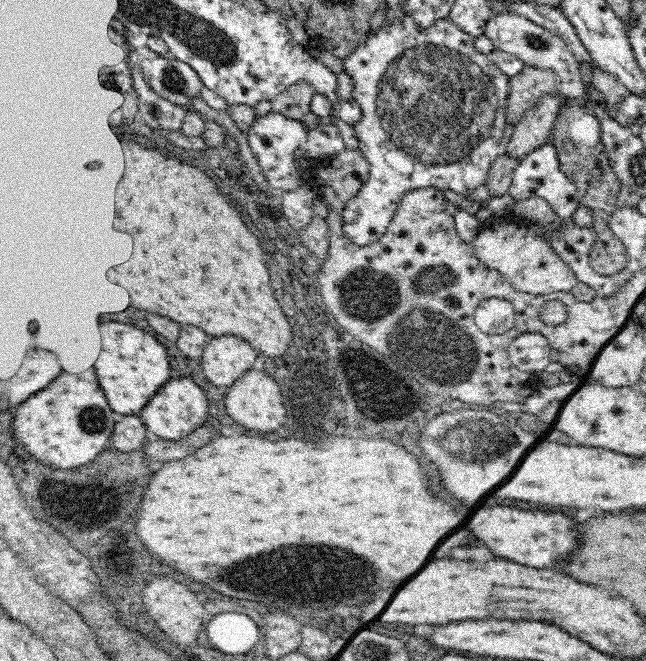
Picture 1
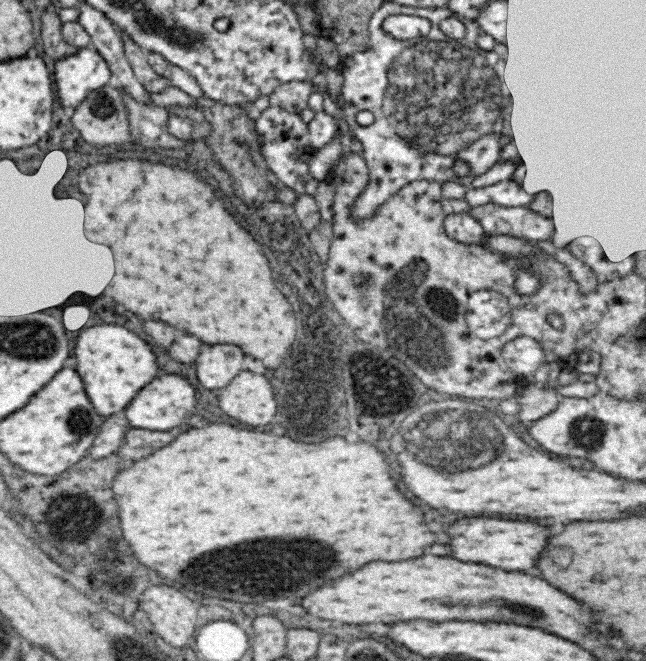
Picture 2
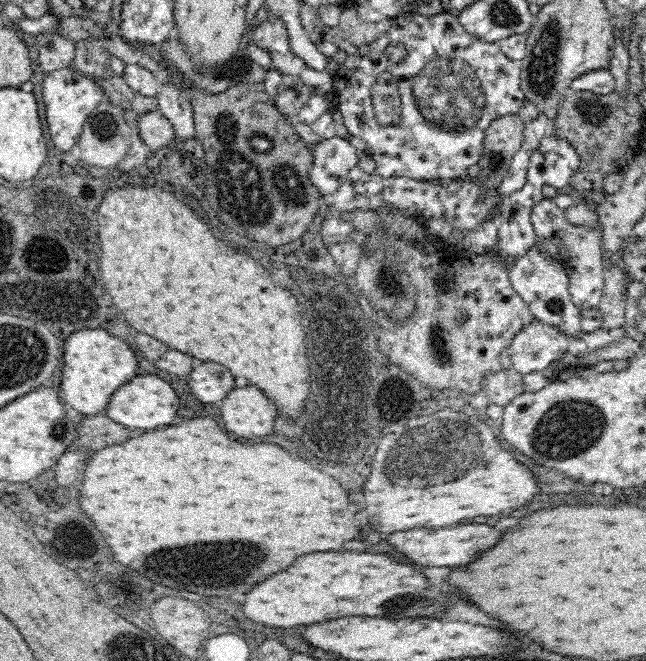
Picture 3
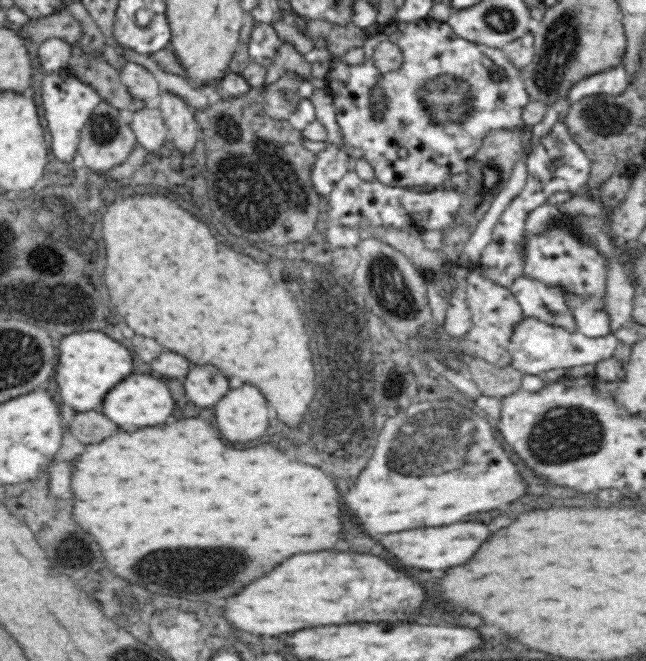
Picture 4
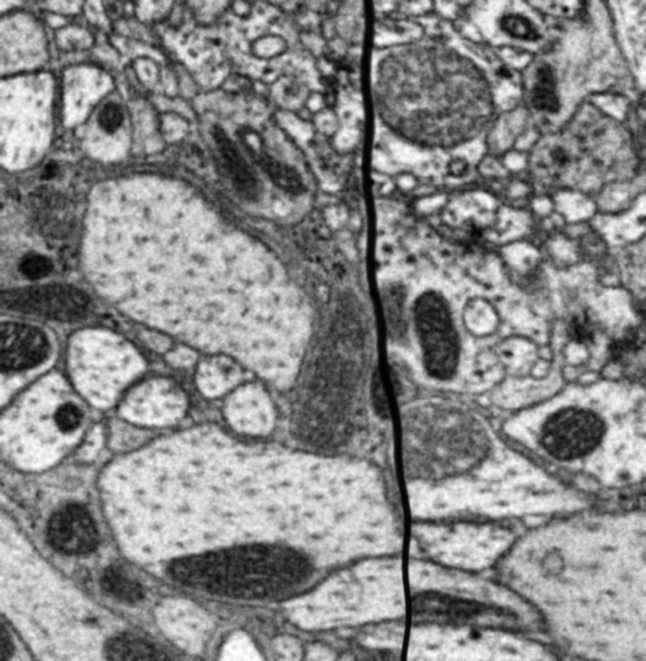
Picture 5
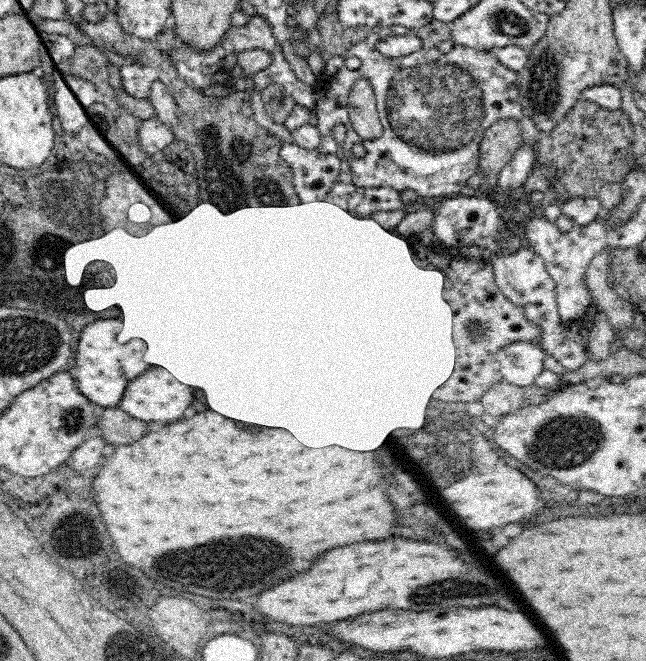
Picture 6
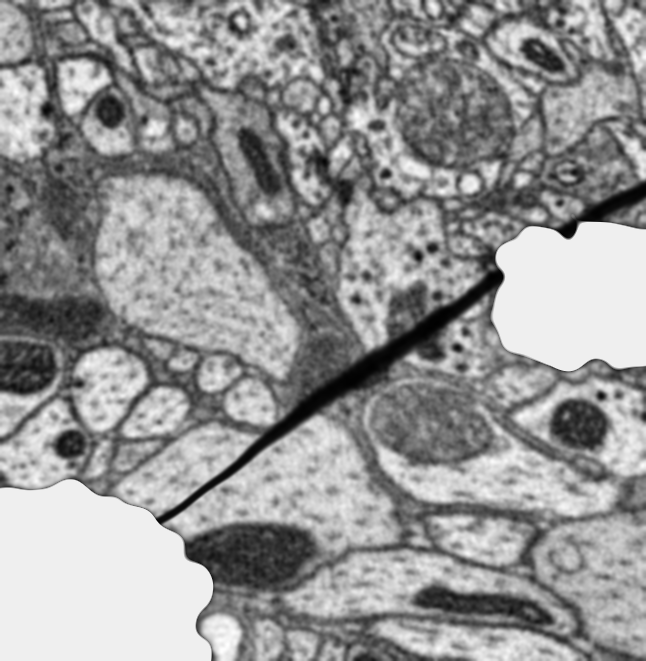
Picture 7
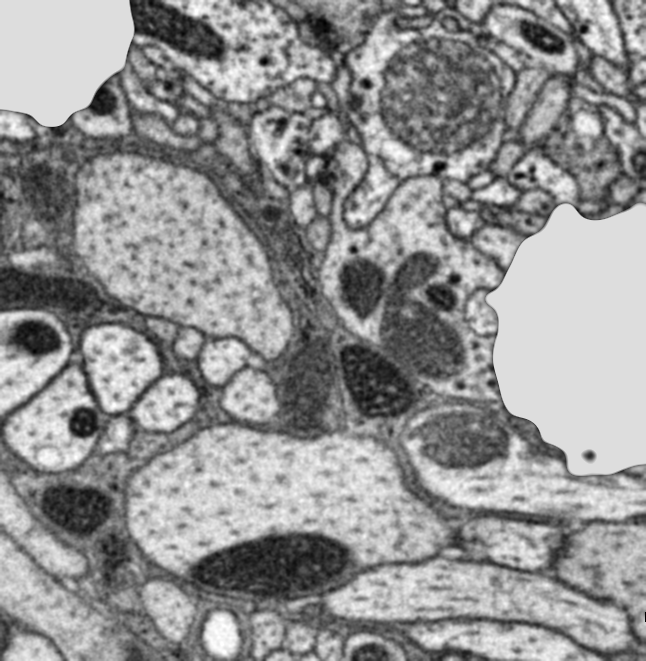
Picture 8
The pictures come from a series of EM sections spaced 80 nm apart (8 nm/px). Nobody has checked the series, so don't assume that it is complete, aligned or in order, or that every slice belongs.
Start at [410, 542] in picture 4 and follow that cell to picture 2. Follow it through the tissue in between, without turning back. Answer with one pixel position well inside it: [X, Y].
[511, 545]

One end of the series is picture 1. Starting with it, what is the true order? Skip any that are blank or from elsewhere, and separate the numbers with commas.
1, 8, 2, 7, 5, 6, 3, 4

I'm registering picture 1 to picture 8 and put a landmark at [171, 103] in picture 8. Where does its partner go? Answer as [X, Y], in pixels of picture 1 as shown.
[174, 102]

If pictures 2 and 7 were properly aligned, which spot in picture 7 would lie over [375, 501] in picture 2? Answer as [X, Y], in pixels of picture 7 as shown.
[360, 483]

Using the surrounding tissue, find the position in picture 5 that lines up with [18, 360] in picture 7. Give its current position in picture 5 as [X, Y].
[12, 335]

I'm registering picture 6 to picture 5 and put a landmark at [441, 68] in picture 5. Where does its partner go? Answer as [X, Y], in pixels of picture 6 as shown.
[441, 75]

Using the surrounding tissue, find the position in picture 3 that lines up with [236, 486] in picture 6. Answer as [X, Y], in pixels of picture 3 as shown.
[232, 490]

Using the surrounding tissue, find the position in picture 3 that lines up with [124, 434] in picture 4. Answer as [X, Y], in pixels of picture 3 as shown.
[125, 435]

